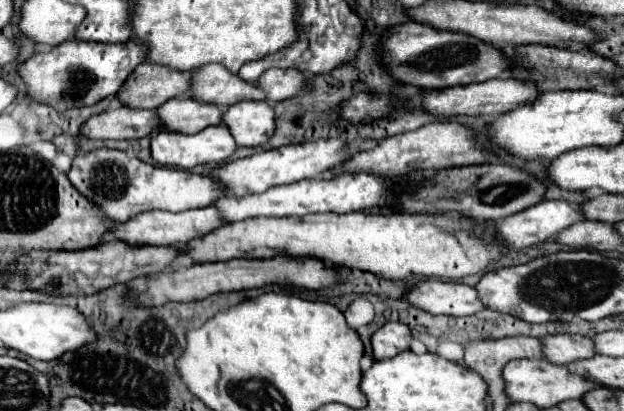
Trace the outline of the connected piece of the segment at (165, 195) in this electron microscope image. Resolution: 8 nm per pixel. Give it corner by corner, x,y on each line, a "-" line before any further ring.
97,149
87,157
75,157
69,181
93,203
97,203
109,219
129,221
143,211
163,209
163,211
189,211
213,205
217,199
231,195
225,187
219,187
211,177
201,177
193,171
169,169
163,165
151,165
137,157
129,157
125,151

